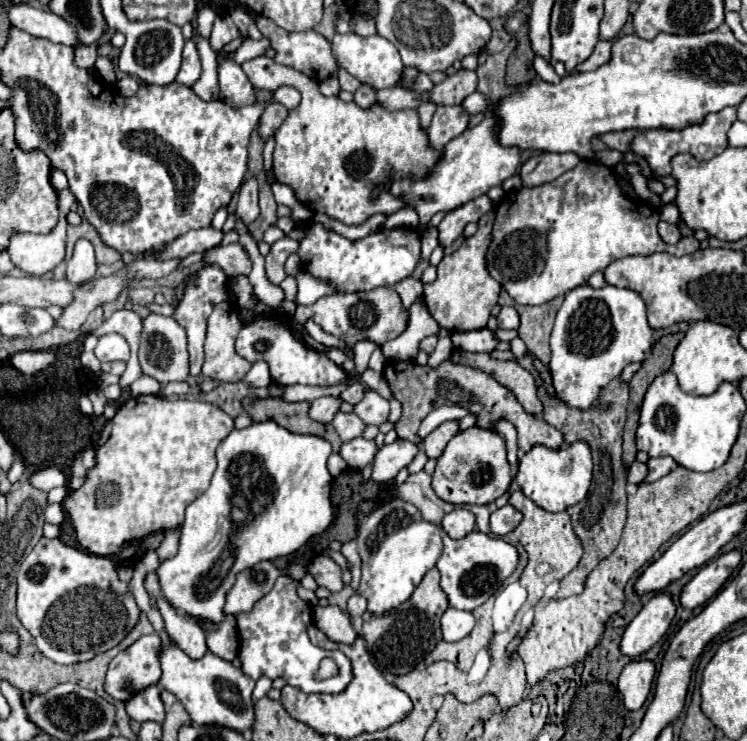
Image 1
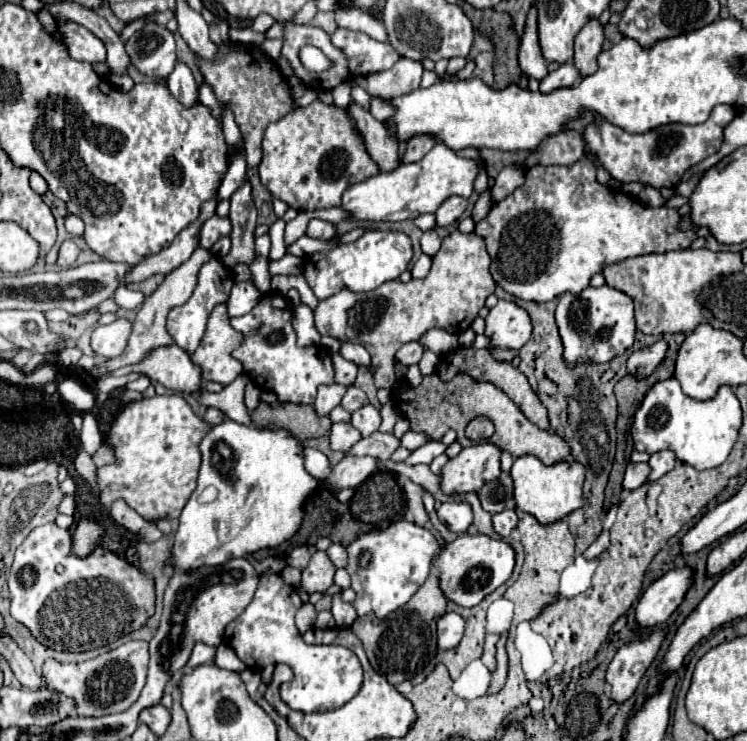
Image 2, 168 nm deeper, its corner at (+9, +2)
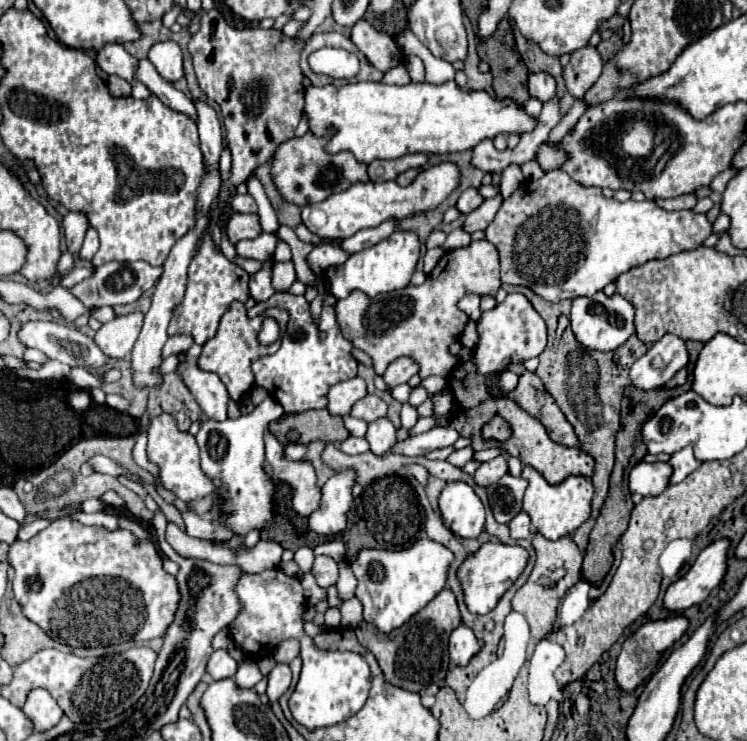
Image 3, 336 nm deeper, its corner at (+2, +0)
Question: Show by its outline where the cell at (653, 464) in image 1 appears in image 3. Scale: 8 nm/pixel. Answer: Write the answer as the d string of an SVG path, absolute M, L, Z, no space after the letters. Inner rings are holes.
M684 447L682 451L678 451L670 457L670 465L674 469L674 475L672 475L670 483L682 483L690 473L694 473L698 469L700 461L694 459L692 447Z

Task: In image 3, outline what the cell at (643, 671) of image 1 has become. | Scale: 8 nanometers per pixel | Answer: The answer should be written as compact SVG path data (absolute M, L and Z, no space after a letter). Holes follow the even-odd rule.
M672 615L668 619L658 619L658 621L648 621L644 623L640 629L636 629L624 643L622 643L622 651L618 655L616 661L616 683L624 689L624 691L634 691L644 679L648 679L652 675L652 671L656 669L662 653L666 649L670 649L688 629L688 619L684 615Z

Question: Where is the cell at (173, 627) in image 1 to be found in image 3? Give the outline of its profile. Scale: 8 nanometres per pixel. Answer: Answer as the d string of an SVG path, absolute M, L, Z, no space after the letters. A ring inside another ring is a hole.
M220 649L220 651L212 653L212 657L208 661L208 673L212 675L214 681L234 677L236 671L238 671L238 663L228 655L226 649Z

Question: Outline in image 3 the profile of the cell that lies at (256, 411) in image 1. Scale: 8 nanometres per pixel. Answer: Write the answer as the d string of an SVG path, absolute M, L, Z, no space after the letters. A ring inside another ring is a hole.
M312 409L296 415L284 415L282 419L270 423L270 431L282 445L308 445L312 441L342 443L350 437L342 417L330 415L328 409Z

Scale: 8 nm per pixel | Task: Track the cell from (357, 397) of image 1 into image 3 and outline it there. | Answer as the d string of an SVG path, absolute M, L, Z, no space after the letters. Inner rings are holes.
M366 395L362 401L358 401L352 407L350 415L356 417L356 419L362 419L366 423L372 423L376 419L386 417L386 403L380 397L376 397L376 395Z

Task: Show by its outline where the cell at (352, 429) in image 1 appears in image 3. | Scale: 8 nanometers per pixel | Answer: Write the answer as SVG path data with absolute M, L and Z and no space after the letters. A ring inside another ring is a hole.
M348 437L344 443L338 445L340 451L344 451L346 455L360 455L368 451L368 443L364 437Z

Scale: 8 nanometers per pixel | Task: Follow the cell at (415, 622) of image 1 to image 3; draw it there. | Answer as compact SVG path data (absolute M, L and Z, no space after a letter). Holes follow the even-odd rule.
M442 589L420 613L416 613L406 625L392 631L390 635L382 635L374 625L362 621L354 629L362 647L366 647L378 661L386 683L402 687L412 693L420 693L432 683L438 683L448 673L448 637L454 627L462 623L456 597L450 589Z

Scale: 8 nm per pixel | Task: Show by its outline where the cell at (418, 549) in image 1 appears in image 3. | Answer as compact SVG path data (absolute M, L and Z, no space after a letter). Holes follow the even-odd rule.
M428 537L418 539L410 549L404 551L360 551L356 563L352 565L352 571L358 579L354 595L364 607L364 621L372 623L386 635L402 627L402 623L406 623L412 615L426 607L426 603L444 589L452 561L452 551Z

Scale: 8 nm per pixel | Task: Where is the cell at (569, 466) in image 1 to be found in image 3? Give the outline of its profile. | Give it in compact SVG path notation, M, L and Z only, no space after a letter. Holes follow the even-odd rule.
M524 467L522 477L528 481L528 489L524 493L524 511L530 515L532 527L546 539L556 541L560 537L572 535L584 521L588 521L592 513L592 495L594 495L592 481L588 481L586 477L568 477L560 485L550 485L532 467Z

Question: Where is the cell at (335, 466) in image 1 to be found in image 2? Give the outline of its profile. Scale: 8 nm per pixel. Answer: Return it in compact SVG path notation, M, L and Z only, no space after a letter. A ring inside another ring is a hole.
M305 447L303 455L305 455L305 469L307 469L313 477L325 479L327 473L331 473L333 467L331 467L331 463L329 463L329 459L327 459L325 453L321 453L321 451L317 451L317 449L311 449L311 447Z

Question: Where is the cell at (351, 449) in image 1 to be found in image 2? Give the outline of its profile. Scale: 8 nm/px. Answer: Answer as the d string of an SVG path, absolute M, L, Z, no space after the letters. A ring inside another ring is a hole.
M371 433L371 437L363 437L353 445L349 455L373 455L379 459L389 459L397 447L399 439L391 433Z

